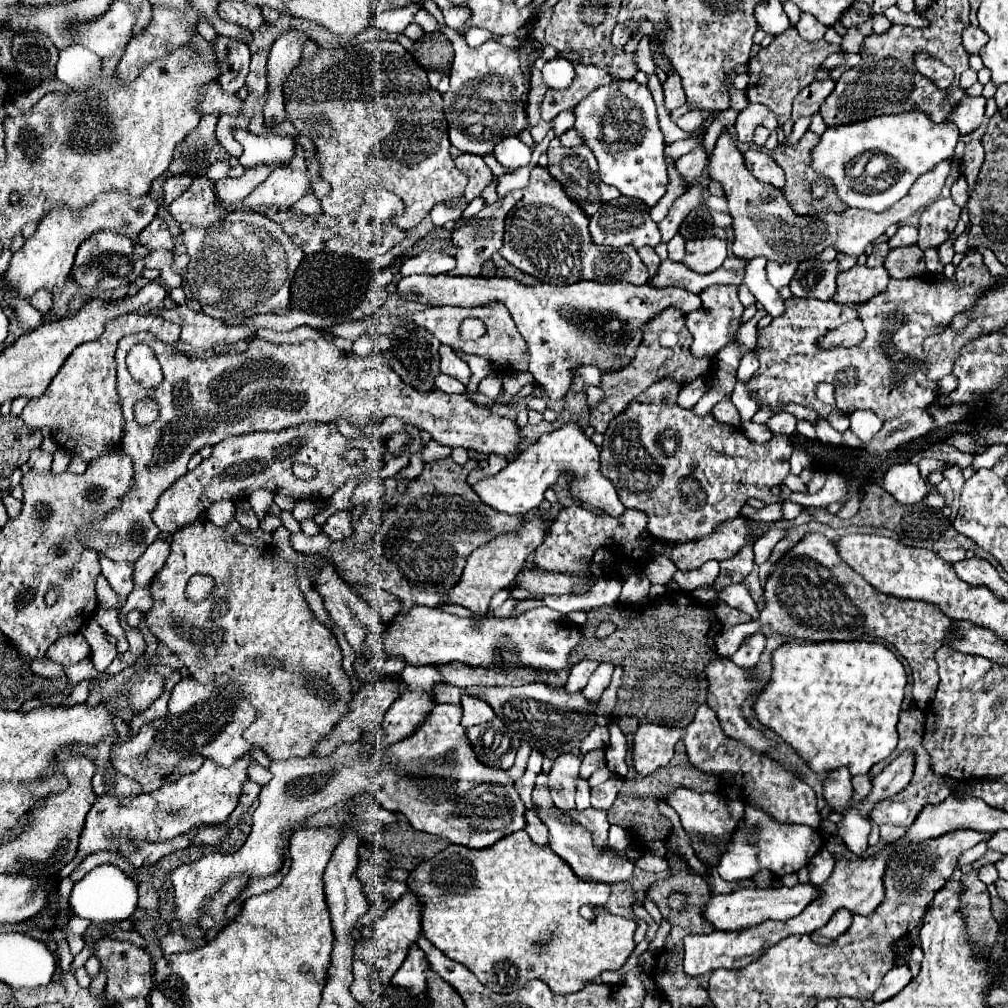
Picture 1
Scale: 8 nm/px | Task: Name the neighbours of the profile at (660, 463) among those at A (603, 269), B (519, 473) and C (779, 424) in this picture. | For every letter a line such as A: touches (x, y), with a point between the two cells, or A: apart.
A: apart
B: touches (610, 481)
C: touches (781, 434)

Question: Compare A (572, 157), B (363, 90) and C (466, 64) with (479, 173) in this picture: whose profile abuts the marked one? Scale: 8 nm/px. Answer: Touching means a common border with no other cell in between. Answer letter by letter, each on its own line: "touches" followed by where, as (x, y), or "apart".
A: apart
B: touches (463, 174)
C: touches (471, 153)

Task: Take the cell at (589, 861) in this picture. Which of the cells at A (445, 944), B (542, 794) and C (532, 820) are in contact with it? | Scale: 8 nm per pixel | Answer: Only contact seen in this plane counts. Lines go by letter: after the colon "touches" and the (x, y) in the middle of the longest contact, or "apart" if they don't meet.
A: touches (566, 863)
B: touches (543, 807)
C: touches (543, 824)

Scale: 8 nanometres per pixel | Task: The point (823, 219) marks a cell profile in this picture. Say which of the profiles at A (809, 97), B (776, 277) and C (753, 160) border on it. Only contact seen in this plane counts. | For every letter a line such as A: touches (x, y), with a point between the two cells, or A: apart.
A: apart
B: touches (784, 262)
C: touches (755, 176)

